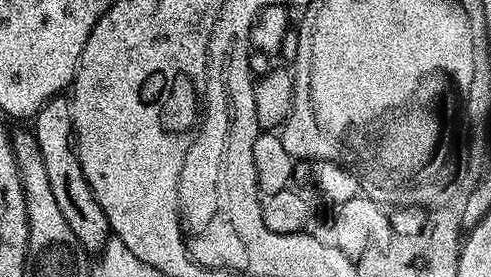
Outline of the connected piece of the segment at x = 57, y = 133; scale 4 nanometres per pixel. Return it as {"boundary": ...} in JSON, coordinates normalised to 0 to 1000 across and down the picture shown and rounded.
{"boundary":[[[128,339],[90,368],[90,383],[81,383],[81,397],[65,426],[65,473],[73,498],[73,527],[81,527],[81,570],[90,570],[98,671],[106,671],[106,700],[130,769],[130,801],[138,801],[138,830],[155,845],[177,913],[200,917],[218,866],[226,863],[228,841],[220,787],[204,729],[196,729],[196,700],[187,700],[187,671],[179,671],[179,643],[171,643],[171,614],[163,599],[143,365],[145,350]]]}

